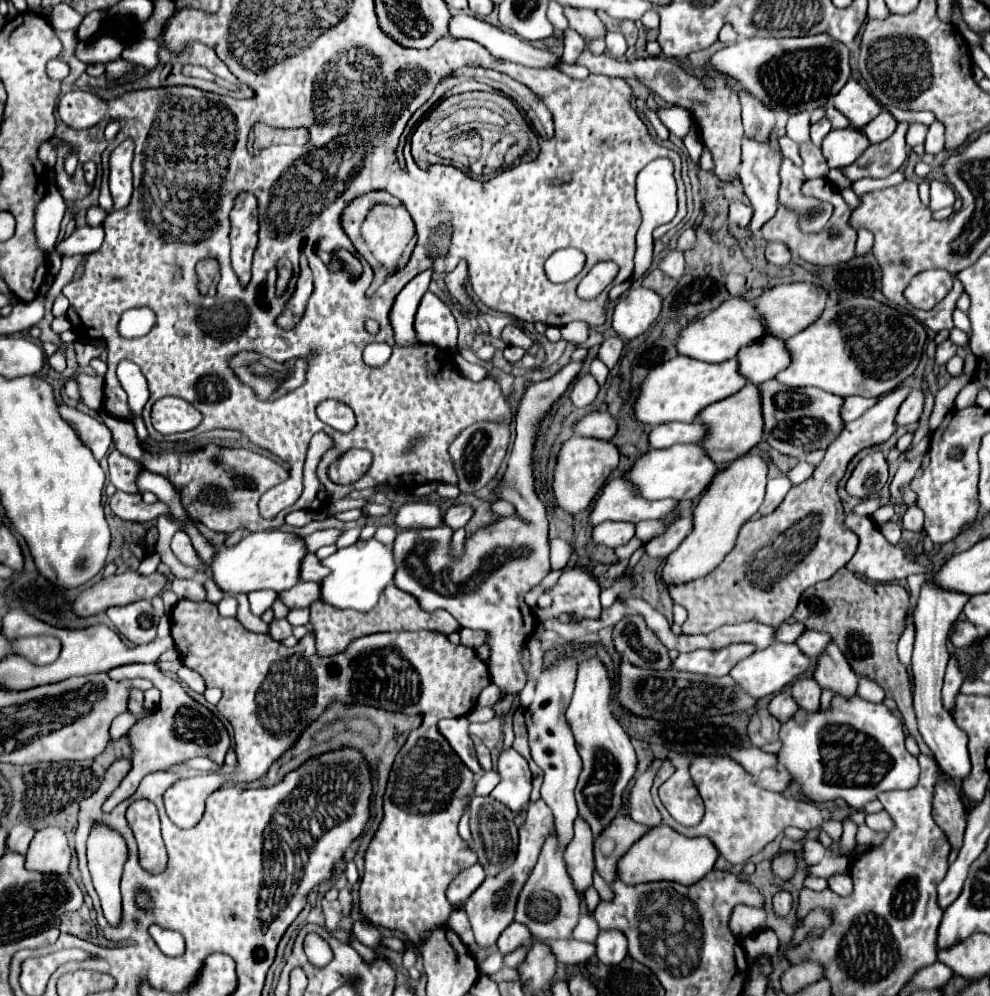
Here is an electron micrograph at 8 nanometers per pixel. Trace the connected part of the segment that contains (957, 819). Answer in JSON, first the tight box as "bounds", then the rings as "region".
{"bounds":[932,778,966,864],"region":[[[948,778],[940,780],[934,788],[934,802],[932,814],[936,824],[944,830],[952,850],[950,850],[950,864],[956,860],[958,850],[962,848],[962,836],[966,828],[966,814],[964,804],[960,800],[960,780]]]}

